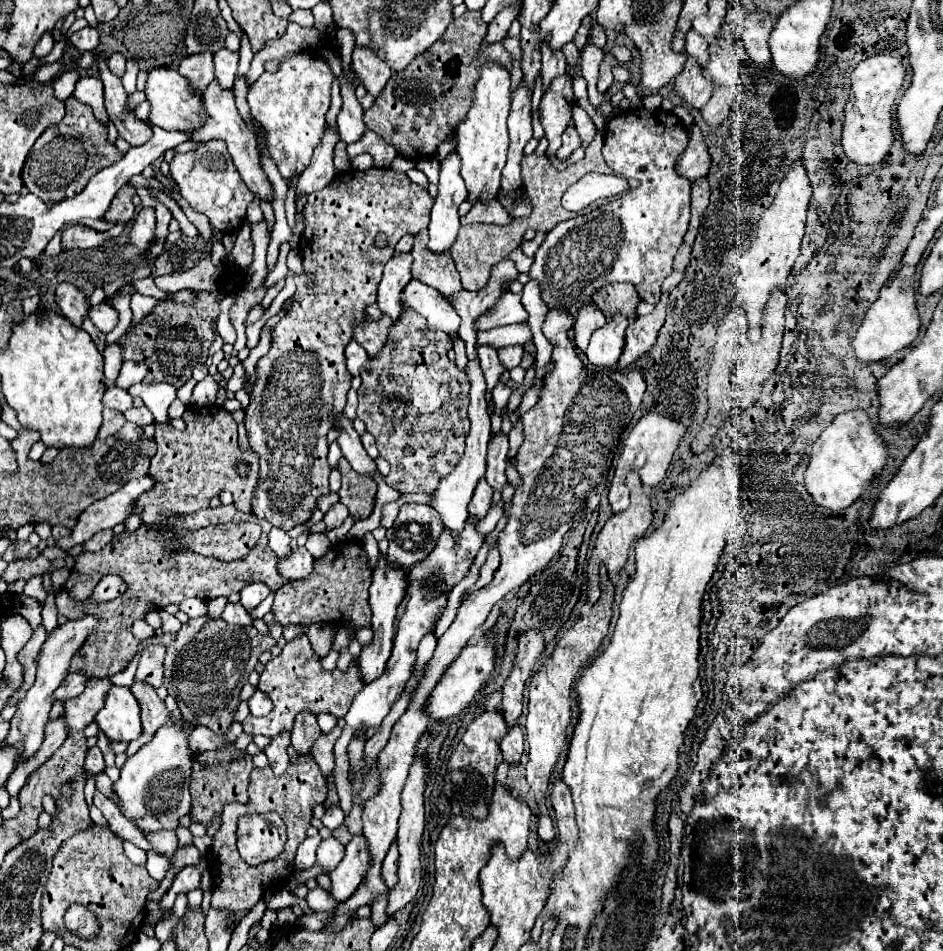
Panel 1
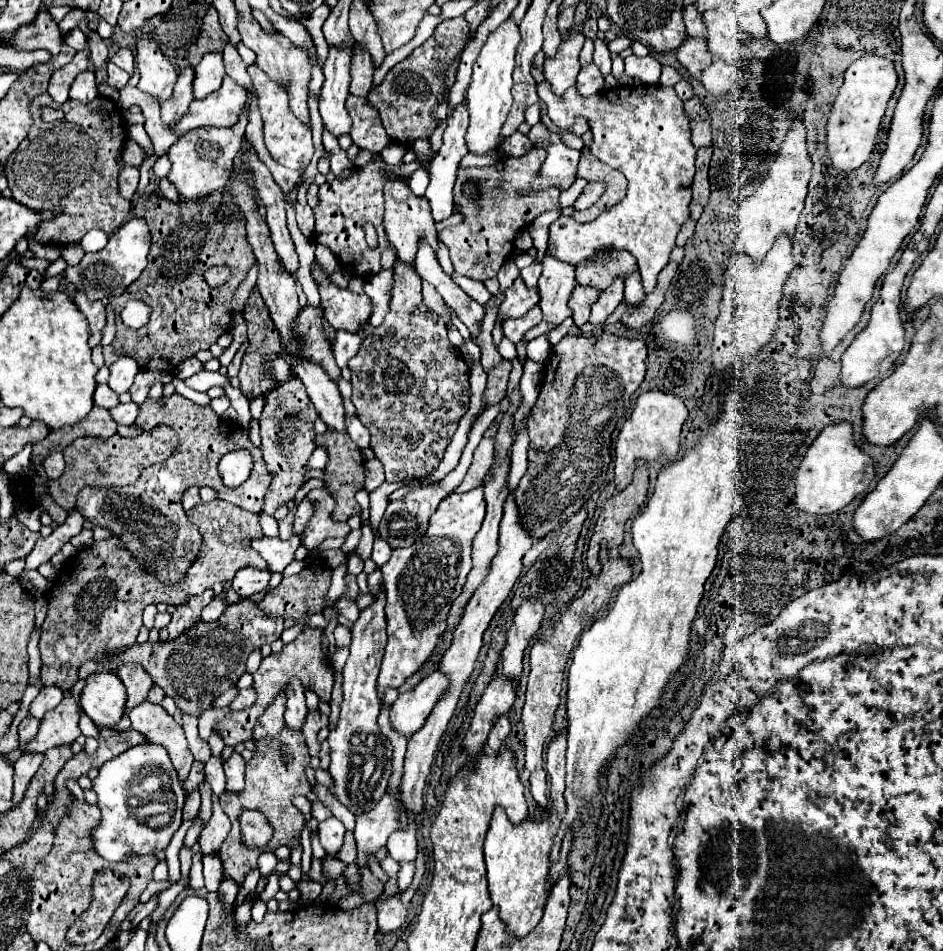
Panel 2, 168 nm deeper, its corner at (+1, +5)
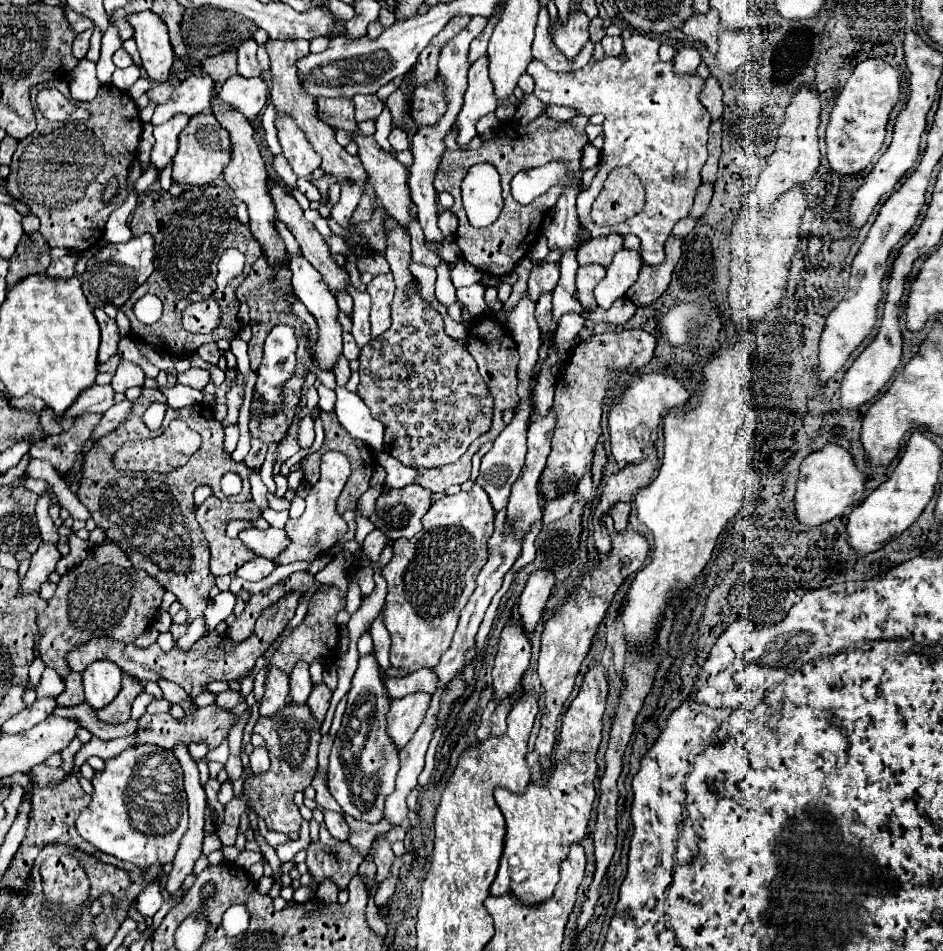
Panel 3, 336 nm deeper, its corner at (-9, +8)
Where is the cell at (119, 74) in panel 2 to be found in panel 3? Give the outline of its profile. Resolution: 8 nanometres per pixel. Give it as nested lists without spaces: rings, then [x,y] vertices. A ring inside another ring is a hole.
[[[130,66],[126,70],[116,70],[112,74],[112,84],[122,88],[122,92],[126,92],[138,78],[140,78],[140,68],[138,66]]]

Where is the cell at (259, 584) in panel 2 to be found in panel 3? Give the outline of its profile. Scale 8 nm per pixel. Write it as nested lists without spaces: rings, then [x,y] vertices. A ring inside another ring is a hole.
[[[252,558],[250,562],[246,562],[244,566],[240,566],[236,570],[236,576],[250,580],[250,582],[258,582],[258,580],[266,578],[274,568],[276,568],[276,564],[266,558]]]

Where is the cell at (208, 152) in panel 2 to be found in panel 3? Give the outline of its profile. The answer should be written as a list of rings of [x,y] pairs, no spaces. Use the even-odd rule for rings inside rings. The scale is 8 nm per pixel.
[[[196,114],[178,136],[178,152],[172,160],[172,180],[180,186],[208,186],[220,174],[230,160],[228,132],[218,124],[214,114]]]

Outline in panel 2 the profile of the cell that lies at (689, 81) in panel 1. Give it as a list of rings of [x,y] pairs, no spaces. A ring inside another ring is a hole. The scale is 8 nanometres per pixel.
[[[686,37],[682,47],[676,51],[676,59],[686,67],[692,79],[700,79],[702,71],[712,63],[712,55],[708,53],[706,39],[692,39],[692,37]]]

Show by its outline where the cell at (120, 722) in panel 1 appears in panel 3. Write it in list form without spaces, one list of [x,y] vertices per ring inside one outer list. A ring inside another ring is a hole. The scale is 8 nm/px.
[[[96,660],[82,672],[86,702],[92,708],[104,708],[118,696],[122,684],[122,670],[110,660]]]

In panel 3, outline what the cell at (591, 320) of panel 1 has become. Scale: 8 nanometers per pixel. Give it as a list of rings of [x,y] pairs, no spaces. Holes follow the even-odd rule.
[[[586,264],[580,266],[576,272],[576,290],[578,290],[578,300],[584,306],[584,310],[594,310],[596,308],[596,300],[594,300],[594,284],[598,284],[598,280],[602,280],[602,276],[606,274],[606,268],[600,264]]]

